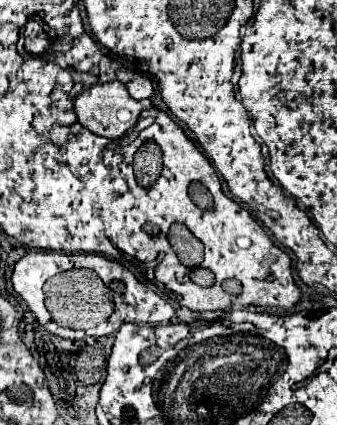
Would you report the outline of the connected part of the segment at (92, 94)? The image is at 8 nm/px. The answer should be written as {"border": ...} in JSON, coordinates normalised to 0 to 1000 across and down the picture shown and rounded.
{"border":[[[356,191],[338,195],[291,195],[273,200],[267,209],[243,214],[226,238],[220,238],[220,266],[231,275],[231,289],[255,304],[267,304],[285,318],[303,318],[315,327],[350,327],[368,318],[368,308],[380,308],[386,299],[398,299],[398,289],[409,285],[409,271],[421,256],[439,256],[451,247],[445,233],[433,238],[398,238],[380,219],[374,205]]]}

